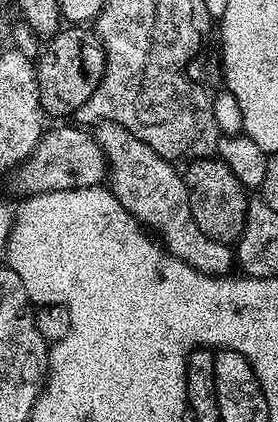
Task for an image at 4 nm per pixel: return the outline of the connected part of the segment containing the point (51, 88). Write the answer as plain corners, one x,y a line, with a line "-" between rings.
64,27
39,54
35,62
37,87
40,89
41,110
50,118
64,119
67,113
79,114
90,95
104,77
103,45
95,32
88,27

